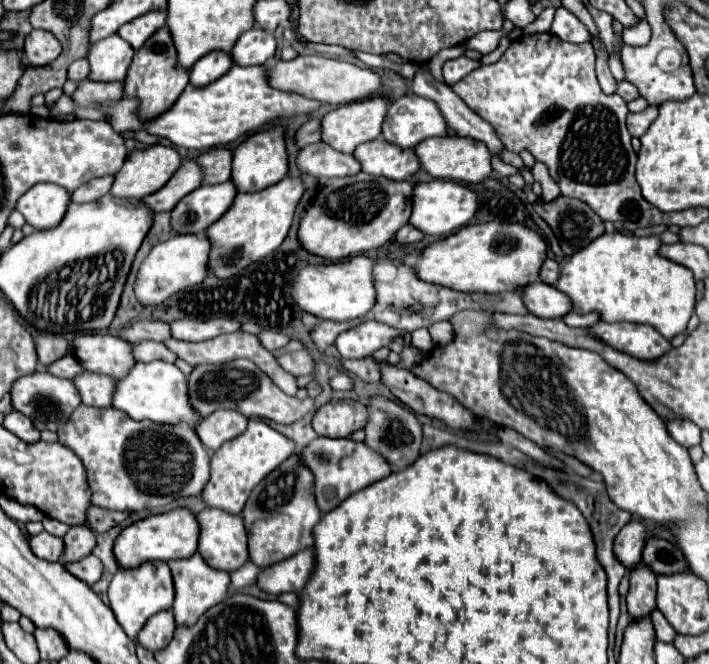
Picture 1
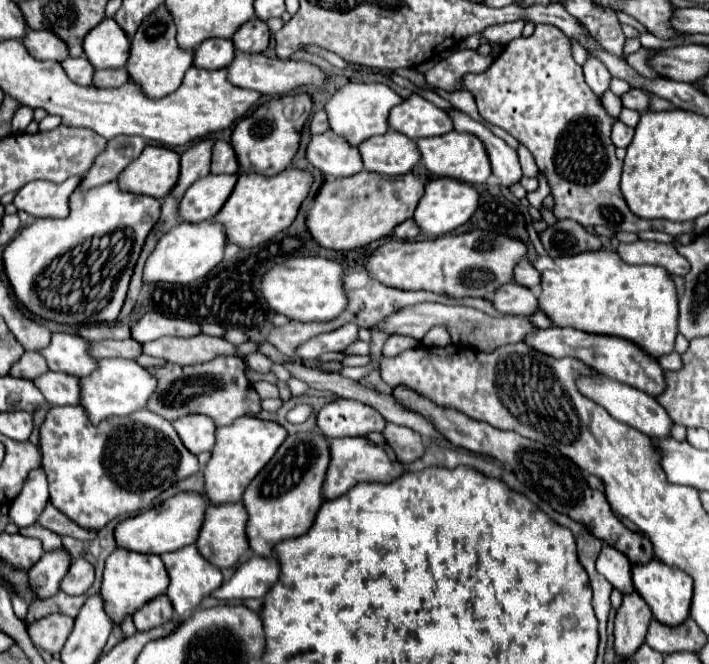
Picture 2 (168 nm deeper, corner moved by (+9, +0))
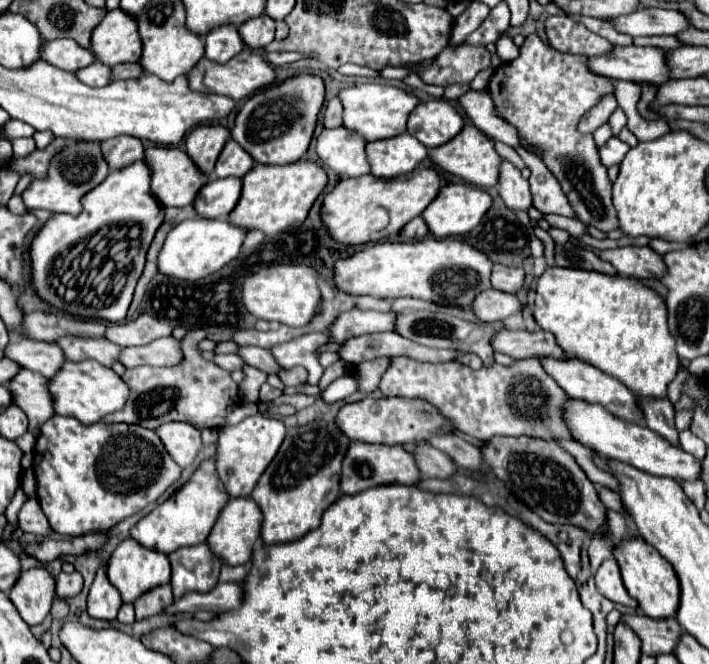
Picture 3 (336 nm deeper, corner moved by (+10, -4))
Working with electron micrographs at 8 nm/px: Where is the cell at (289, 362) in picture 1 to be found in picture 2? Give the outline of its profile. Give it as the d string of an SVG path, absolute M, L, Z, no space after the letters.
M261 352L247 354L247 356L245 356L245 362L247 362L249 368L253 368L255 372L261 372L261 374L271 372L271 366L273 366L273 362L271 362L265 354L261 354Z

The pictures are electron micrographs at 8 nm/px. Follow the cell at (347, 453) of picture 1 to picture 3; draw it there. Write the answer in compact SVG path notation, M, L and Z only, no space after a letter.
M354 442L342 462L342 480L340 488L342 494L358 494L368 488L384 486L384 484L404 484L404 486L418 486L420 470L414 460L414 454L408 452L404 446L390 446L390 444L366 444Z

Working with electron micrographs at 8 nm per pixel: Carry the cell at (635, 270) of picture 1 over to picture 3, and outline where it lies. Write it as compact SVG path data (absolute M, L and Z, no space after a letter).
M560 266L546 268L544 274L536 278L532 316L542 330L556 336L558 346L568 356L584 360L628 386L636 396L636 404L640 404L642 398L668 396L668 384L676 378L678 372L678 354L674 352L674 338L666 328L666 304L662 304L662 298L654 290L642 286L638 280L602 276L600 272Z

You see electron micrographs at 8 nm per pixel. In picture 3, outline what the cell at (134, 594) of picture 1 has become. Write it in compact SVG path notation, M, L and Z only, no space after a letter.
M128 538L128 540L122 540L118 548L112 552L108 562L108 578L118 588L124 602L134 602L140 594L148 592L150 588L170 582L170 562L164 552L144 548L136 540Z

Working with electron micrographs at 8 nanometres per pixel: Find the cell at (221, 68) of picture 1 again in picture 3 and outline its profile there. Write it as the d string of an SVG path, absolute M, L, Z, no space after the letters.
M232 24L218 26L206 34L206 58L214 62L226 62L244 50L244 42L238 28Z

